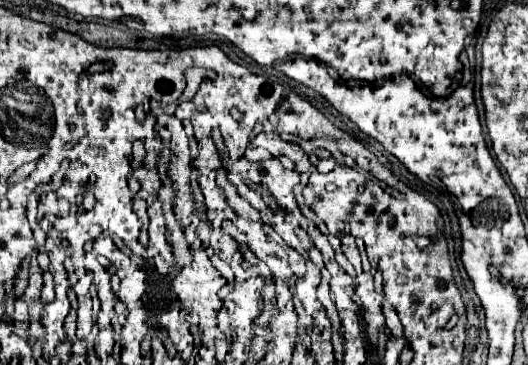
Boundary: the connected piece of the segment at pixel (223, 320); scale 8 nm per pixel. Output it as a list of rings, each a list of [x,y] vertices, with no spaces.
[[[222,307],[217,316],[218,328],[223,331],[225,335],[231,335],[233,332],[233,327],[230,324],[230,316],[225,307]]]

